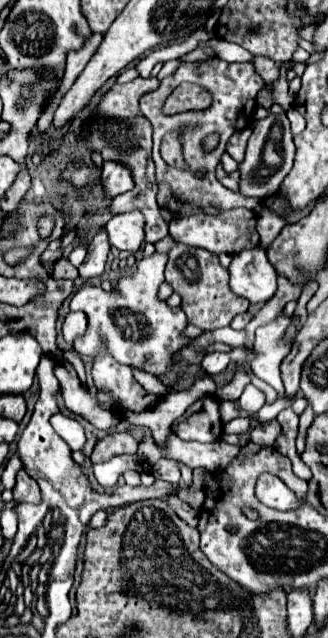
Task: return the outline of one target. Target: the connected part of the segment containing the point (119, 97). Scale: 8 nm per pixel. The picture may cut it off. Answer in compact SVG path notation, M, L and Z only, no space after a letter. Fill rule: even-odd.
M134 78L128 84L116 84L110 88L98 102L98 112L88 120L84 126L80 138L92 152L100 152L104 160L122 162L126 168L130 168L130 174L134 178L134 190L120 194L110 204L110 214L118 216L130 210L140 210L146 220L146 242L158 242L164 236L168 236L168 224L162 218L162 212L156 204L156 178L154 178L154 162L152 162L152 126L150 122L140 114L138 98L150 90L158 88L158 78Z

